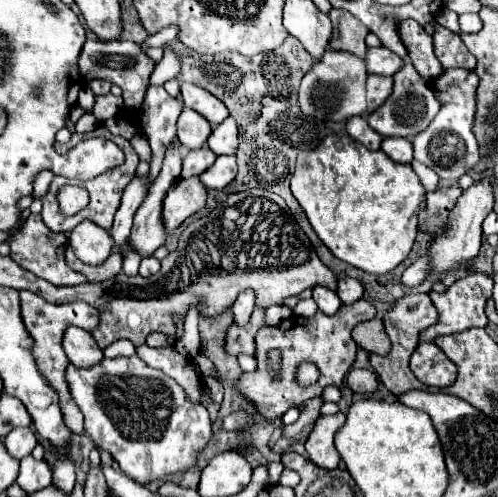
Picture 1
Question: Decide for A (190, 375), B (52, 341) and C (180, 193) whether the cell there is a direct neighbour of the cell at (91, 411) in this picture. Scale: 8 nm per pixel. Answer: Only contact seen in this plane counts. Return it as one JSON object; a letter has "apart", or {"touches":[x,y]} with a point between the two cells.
{"A":{"touches":[169,377]},"B":{"touches":[72,399]},"C":"apart"}

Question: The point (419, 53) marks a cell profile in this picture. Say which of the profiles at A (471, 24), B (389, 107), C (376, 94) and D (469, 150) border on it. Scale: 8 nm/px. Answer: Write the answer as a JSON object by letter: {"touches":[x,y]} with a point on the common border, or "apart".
{"A":"apart","B":{"touches":[416,71]},"C":"apart","D":{"touches":[438,75]}}

